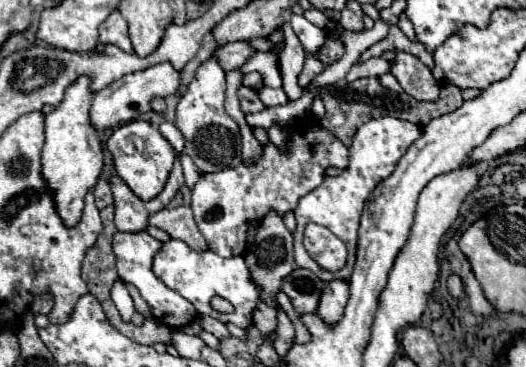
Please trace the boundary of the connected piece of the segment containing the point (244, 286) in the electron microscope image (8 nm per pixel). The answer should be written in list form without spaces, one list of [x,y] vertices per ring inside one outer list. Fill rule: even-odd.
[[[172,239],[172,241],[164,243],[160,247],[160,251],[154,255],[152,271],[164,285],[168,285],[172,291],[180,293],[184,299],[188,299],[196,307],[198,315],[210,315],[222,323],[234,323],[240,329],[248,329],[252,325],[252,311],[260,299],[260,293],[240,255],[224,259],[224,257],[216,255],[214,251],[196,253],[186,243]],[[214,295],[228,299],[236,307],[234,315],[220,315],[218,311],[214,311],[210,307],[210,299]]]

